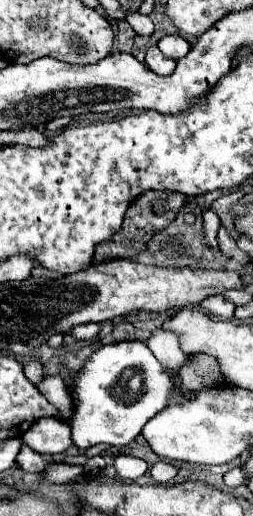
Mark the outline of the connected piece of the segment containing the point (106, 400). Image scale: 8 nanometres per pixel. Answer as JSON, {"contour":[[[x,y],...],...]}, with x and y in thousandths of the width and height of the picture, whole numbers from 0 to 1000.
{"contour":[[[478,661],[383,676],[304,719],[296,734],[296,808],[281,820],[281,855],[304,870],[352,870],[383,859],[447,866],[510,862],[565,824],[660,789],[676,734],[628,707],[597,676],[557,661]]]}

